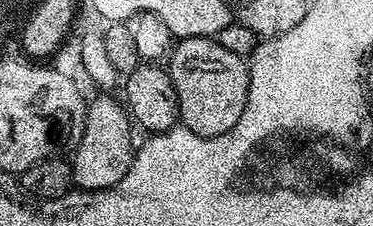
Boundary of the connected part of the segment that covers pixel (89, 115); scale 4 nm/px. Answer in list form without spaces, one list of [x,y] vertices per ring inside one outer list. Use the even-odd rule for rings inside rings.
[[[100,94],[93,104],[91,101],[87,105],[84,114],[84,133],[70,156],[72,183],[77,189],[85,192],[97,192],[122,182],[122,178],[132,165],[134,155],[133,121],[126,111],[125,105],[119,99],[117,99],[118,101],[111,100],[108,96],[111,95]]]

